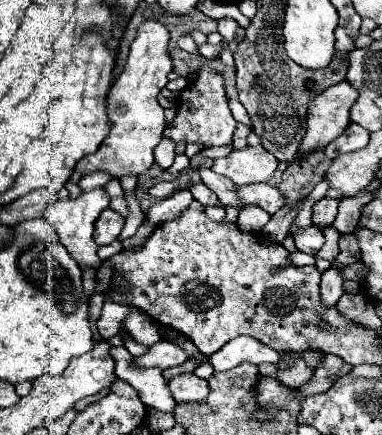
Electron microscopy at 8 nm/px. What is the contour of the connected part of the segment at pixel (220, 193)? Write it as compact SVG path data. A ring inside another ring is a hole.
M200 168L198 170L200 174L200 180L218 196L218 200L224 204L224 206L236 206L236 208L242 208L238 196L236 196L236 184L230 182L228 178L220 176L216 178L216 174L210 170L210 168Z

